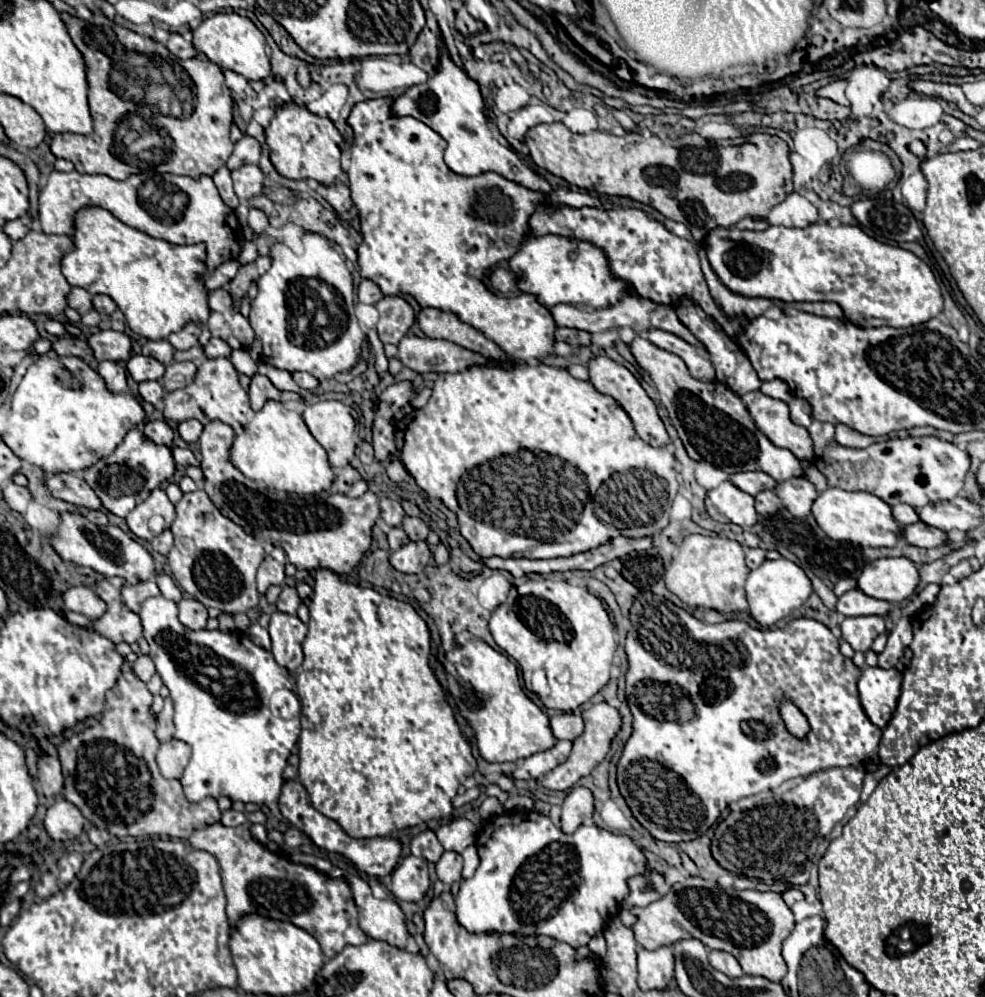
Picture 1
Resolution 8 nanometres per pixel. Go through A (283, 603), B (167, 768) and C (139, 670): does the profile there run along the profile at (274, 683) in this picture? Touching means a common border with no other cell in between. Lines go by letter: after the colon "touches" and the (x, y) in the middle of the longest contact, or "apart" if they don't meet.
A: apart
B: touches (189, 757)
C: touches (153, 663)

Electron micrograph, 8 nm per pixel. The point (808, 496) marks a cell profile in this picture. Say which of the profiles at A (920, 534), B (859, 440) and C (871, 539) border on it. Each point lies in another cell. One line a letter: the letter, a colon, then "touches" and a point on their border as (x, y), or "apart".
A: apart
B: apart
C: touches (813, 503)

